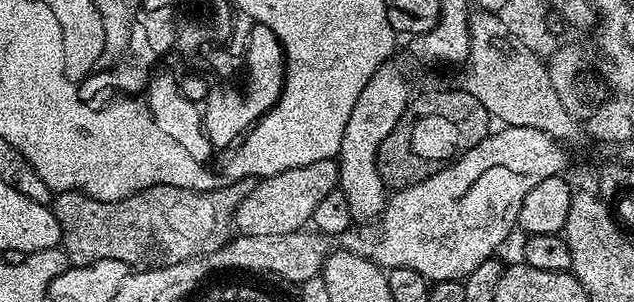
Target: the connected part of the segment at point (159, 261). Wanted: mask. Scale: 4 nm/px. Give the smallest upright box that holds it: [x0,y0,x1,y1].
[54,180,252,270]

